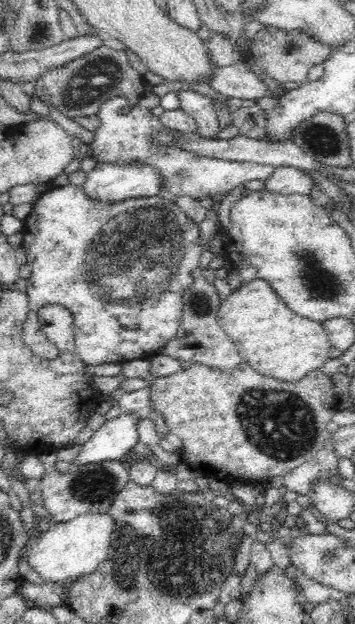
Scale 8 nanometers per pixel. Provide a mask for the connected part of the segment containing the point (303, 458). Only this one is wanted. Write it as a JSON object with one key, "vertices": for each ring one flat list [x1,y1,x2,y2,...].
{"vertices":[[149,358,131,359,131,361,122,362,122,374,125,378,139,378,144,379,150,385,152,391,150,393,150,401,155,412,159,412,169,432,177,435,183,442,182,452,180,455,181,462,187,464,189,467,202,473,203,475,217,478,223,482,237,482,238,480,245,483,265,482,269,477,285,476,295,467,299,467,307,461,311,461,317,457,317,453,325,447,325,443,331,439,332,434,328,433,326,426,332,417,339,412,337,406,337,395,331,378,327,374,323,374,319,369,307,372,300,380,295,382,279,381,278,379,267,377,257,373,245,361,241,362,234,370,219,370,217,368,205,366,205,364,194,363,189,368,181,368,179,371,165,377,157,377,151,374,151,360]]}

